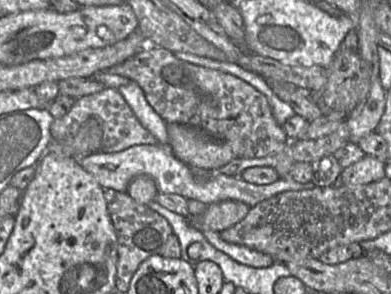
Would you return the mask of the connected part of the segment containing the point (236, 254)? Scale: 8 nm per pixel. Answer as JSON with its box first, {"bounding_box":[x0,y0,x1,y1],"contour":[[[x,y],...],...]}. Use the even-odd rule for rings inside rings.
{"bounding_box":[204,231,275,268],"contour":[[[204,231],[204,237],[216,249],[227,254],[233,260],[246,266],[254,268],[266,268],[275,263],[272,257],[257,250],[250,249],[246,246],[225,242],[220,232]]]}

